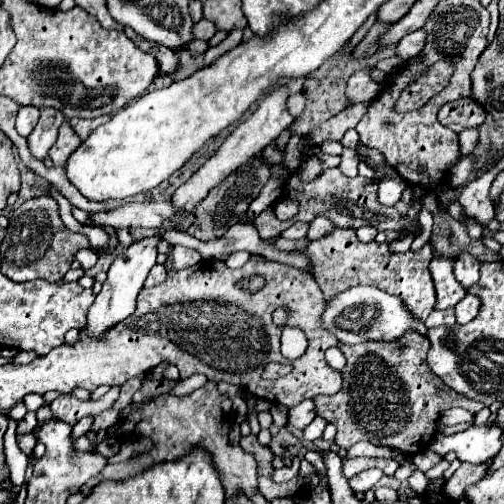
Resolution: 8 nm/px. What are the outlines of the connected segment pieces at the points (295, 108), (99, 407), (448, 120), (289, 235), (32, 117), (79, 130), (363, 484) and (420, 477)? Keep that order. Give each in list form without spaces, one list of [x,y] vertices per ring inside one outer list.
[[[297,93],[297,95],[291,95],[287,100],[287,110],[293,117],[298,117],[303,111],[306,103],[306,97],[304,93]]]
[[[111,387],[105,397],[101,397],[99,401],[79,401],[73,395],[59,395],[55,401],[51,401],[51,411],[55,417],[63,419],[69,425],[75,425],[81,417],[97,417],[97,413],[109,409],[115,399],[119,397],[119,391],[115,387]]]
[[[473,97],[451,101],[439,109],[439,121],[443,121],[443,125],[453,129],[455,133],[461,133],[467,127],[479,127],[485,117],[487,111]]]
[[[307,223],[291,225],[289,229],[285,229],[281,233],[281,237],[285,237],[285,239],[305,239],[305,235],[307,235]]]
[[[21,107],[17,113],[17,133],[21,137],[29,137],[29,133],[33,131],[33,127],[39,121],[39,109],[31,107]]]
[[[103,115],[93,119],[73,117],[73,119],[69,119],[69,125],[71,125],[71,129],[75,129],[75,133],[85,141],[85,139],[91,135],[91,131],[93,131],[93,129],[97,129],[99,125],[107,123],[110,119],[111,116],[109,115]]]
[[[367,469],[367,471],[363,471],[363,473],[359,473],[351,479],[351,489],[359,491],[359,493],[365,493],[365,491],[373,489],[379,483],[381,477],[383,477],[381,469]]]
[[[415,469],[415,471],[411,473],[411,477],[409,477],[409,487],[417,491],[417,497],[419,497],[419,499],[425,499],[425,487],[427,487],[427,477],[425,477],[425,473],[419,471],[419,469]]]

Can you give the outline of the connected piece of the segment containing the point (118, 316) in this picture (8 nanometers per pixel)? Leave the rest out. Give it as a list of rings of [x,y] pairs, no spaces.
[[[165,221],[159,229],[157,235],[153,237],[143,237],[139,241],[133,241],[109,267],[107,271],[107,281],[103,283],[101,293],[97,295],[95,303],[91,305],[89,313],[87,313],[87,331],[91,337],[101,337],[107,329],[115,327],[119,321],[123,321],[125,317],[129,317],[135,311],[135,299],[147,279],[147,273],[151,271],[151,267],[157,263],[157,243],[163,241],[163,233],[171,231],[175,225],[175,221]]]

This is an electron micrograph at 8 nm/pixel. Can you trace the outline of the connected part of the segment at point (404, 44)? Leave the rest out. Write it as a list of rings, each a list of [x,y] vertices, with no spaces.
[[[421,29],[413,31],[413,33],[405,35],[399,41],[399,45],[395,49],[395,55],[401,57],[401,59],[405,59],[405,61],[409,61],[411,57],[415,57],[423,49],[423,45],[425,45],[425,31],[421,31]]]

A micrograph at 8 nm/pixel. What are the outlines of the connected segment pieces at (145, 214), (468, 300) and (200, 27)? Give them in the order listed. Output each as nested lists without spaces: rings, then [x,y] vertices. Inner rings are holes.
[[[141,201],[141,203],[125,203],[121,207],[109,211],[91,213],[89,219],[95,225],[109,225],[115,229],[121,227],[159,227],[165,219],[171,219],[175,209],[169,203],[157,201]]]
[[[465,295],[457,305],[455,305],[455,315],[457,315],[457,323],[465,325],[471,319],[475,319],[475,315],[479,313],[479,299],[475,295]]]
[[[201,19],[199,23],[195,23],[195,29],[193,29],[193,37],[195,39],[201,39],[201,41],[209,41],[213,35],[215,35],[215,25],[207,19]]]

